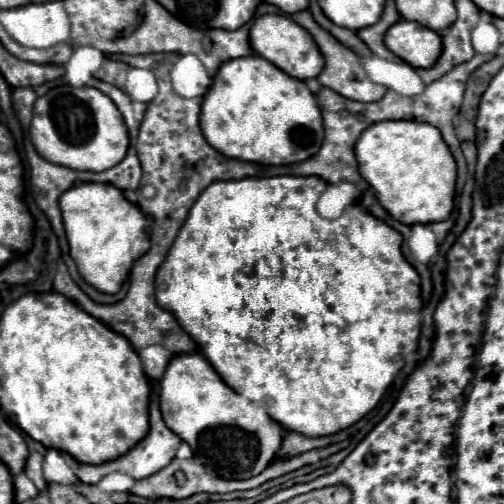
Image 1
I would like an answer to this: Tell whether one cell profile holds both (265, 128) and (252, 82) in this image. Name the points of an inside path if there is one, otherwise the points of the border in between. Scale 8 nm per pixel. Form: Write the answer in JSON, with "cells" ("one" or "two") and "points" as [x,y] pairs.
{"cells":"one","points":[[257,122],[260,102]]}

